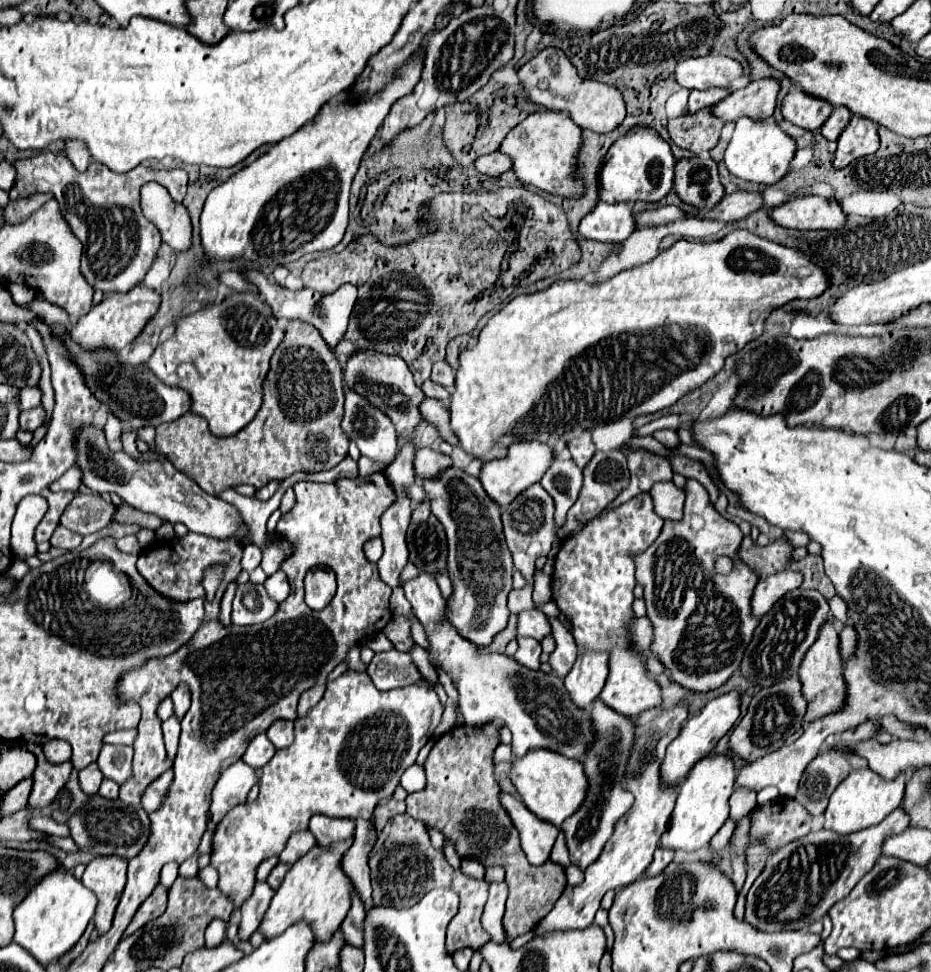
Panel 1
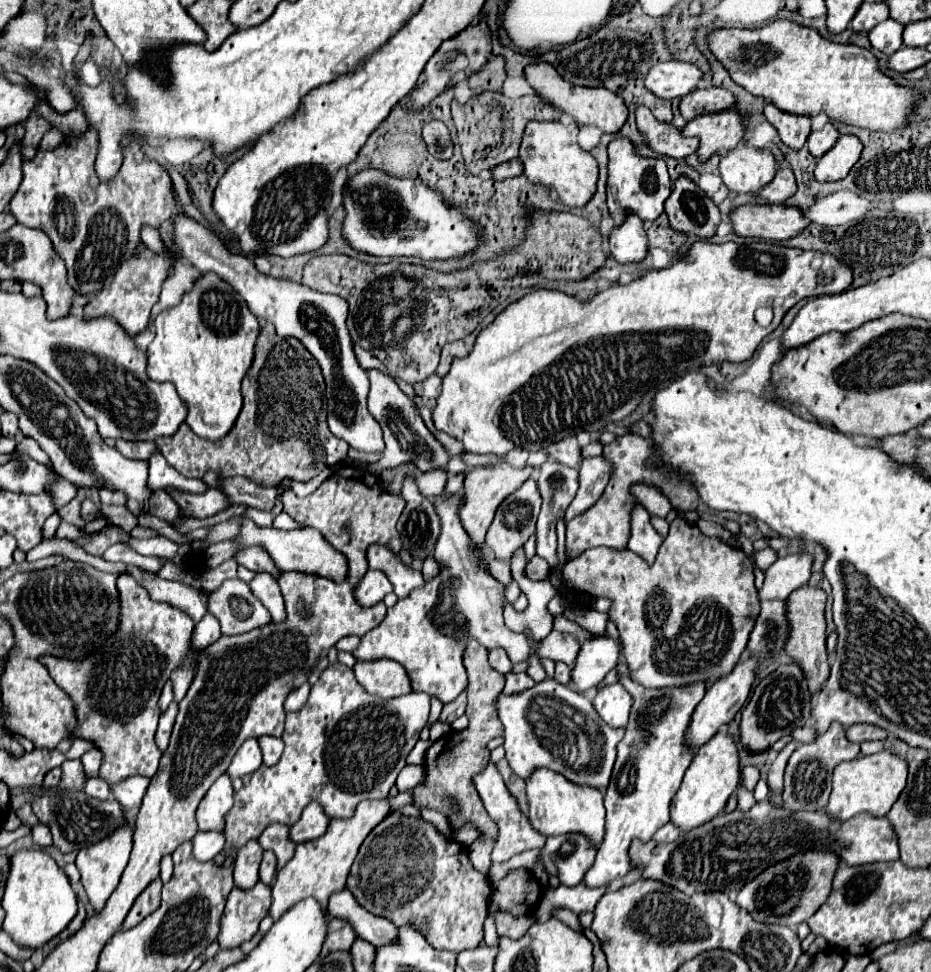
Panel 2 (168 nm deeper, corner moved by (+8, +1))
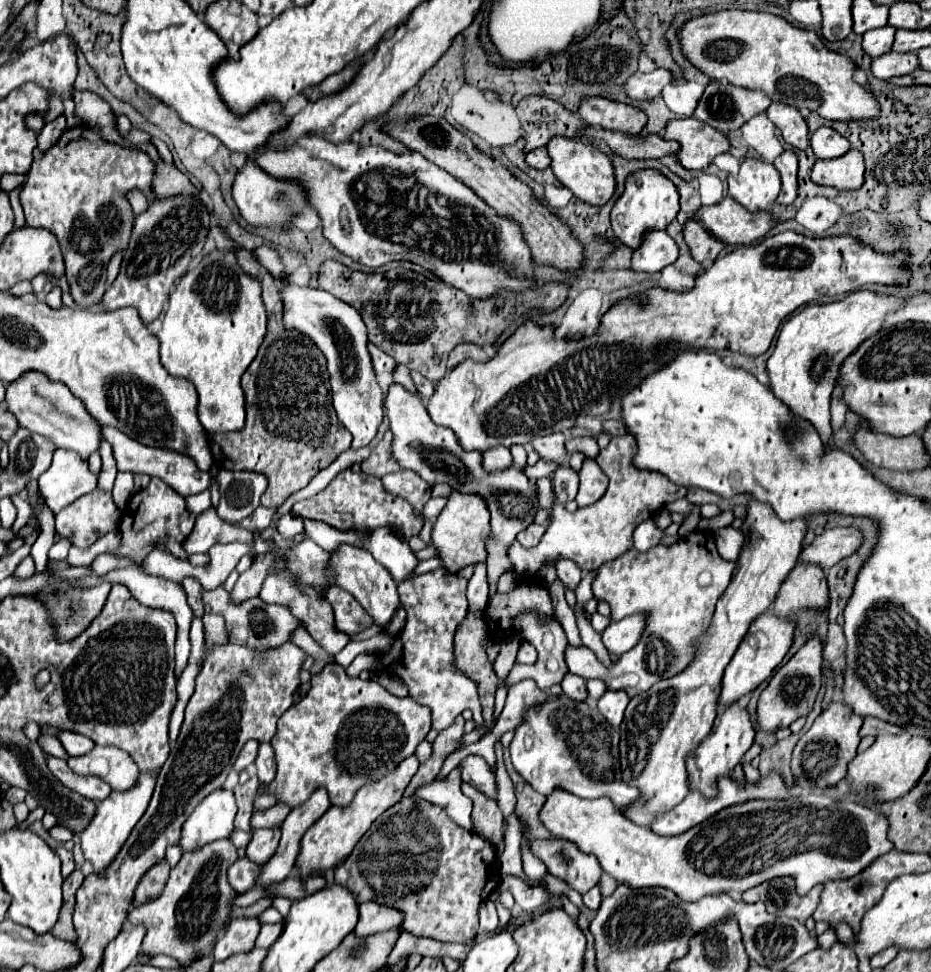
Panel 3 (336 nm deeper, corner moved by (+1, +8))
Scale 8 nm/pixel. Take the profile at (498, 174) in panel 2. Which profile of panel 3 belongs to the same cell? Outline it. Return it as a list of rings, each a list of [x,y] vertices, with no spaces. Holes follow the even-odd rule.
[[[555,137],[555,139],[549,141],[547,147],[539,147],[539,149],[529,151],[527,163],[533,169],[547,169],[551,165],[557,181],[563,187],[567,187],[579,201],[585,201],[589,205],[605,205],[611,199],[611,195],[615,193],[617,181],[615,181],[611,159],[603,151],[599,151],[591,145],[583,145],[581,141]],[[547,149],[549,149],[549,155],[547,155]]]

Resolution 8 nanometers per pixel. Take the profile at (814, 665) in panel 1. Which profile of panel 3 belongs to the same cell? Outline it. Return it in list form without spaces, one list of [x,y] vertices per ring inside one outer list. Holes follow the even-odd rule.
[[[799,561],[781,583],[773,603],[773,613],[785,617],[799,609],[825,609],[827,605],[829,589],[823,569],[815,563]]]

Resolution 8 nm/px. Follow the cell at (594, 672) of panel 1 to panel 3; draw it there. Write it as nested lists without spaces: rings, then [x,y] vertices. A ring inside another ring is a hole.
[[[635,613],[621,621],[613,621],[601,635],[603,645],[607,647],[609,653],[619,657],[625,651],[629,651],[631,647],[635,647],[635,643],[639,643],[639,639],[645,631],[645,625],[647,625],[645,613]]]

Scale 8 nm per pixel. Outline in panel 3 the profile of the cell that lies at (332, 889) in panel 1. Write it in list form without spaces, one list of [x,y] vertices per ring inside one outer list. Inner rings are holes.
[[[415,755],[403,759],[391,773],[387,773],[385,777],[377,779],[377,781],[369,781],[365,783],[353,797],[353,801],[347,807],[337,807],[331,805],[323,817],[319,821],[315,821],[315,825],[311,825],[301,841],[301,853],[297,859],[297,869],[303,873],[303,877],[311,875],[311,869],[331,869],[333,865],[341,863],[347,859],[347,855],[351,853],[351,849],[355,847],[355,841],[359,841],[359,837],[371,827],[371,823],[383,813],[387,811],[391,805],[395,805],[401,797],[403,791],[407,787],[407,783],[411,781],[411,777],[417,773],[419,761]]]

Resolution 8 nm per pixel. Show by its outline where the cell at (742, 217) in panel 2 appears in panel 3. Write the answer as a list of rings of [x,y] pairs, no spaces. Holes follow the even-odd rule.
[[[725,197],[717,205],[701,207],[695,213],[695,219],[725,245],[751,245],[773,229],[771,213],[751,217],[751,213],[741,209],[741,205],[735,205],[731,197]]]

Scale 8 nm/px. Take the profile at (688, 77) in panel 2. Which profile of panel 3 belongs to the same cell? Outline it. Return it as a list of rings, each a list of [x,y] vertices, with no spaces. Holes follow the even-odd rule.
[[[655,69],[651,73],[633,73],[629,79],[627,79],[627,85],[625,85],[625,95],[629,99],[635,99],[635,101],[649,101],[649,99],[655,99],[661,89],[671,83],[671,73],[667,69]]]

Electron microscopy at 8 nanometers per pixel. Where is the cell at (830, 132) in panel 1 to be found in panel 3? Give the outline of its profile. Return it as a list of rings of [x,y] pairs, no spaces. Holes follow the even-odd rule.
[[[821,127],[811,135],[811,147],[817,159],[835,159],[851,149],[849,141],[831,127]]]

